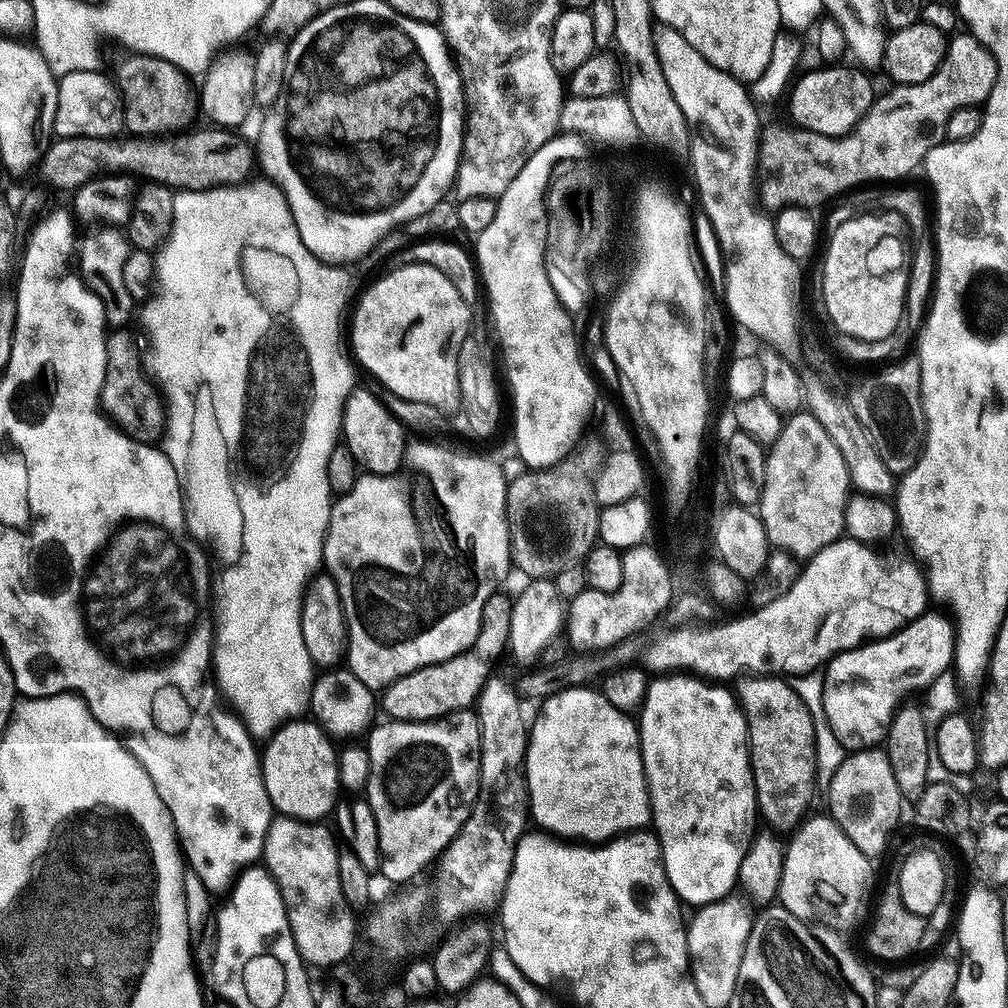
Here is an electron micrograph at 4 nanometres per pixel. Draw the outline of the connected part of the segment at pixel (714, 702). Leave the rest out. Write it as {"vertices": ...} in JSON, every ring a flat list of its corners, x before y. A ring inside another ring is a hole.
{"vertices":[[664,674,653,679,648,685,648,693,638,709,638,727,640,729,640,753,644,777,648,783,648,801,652,803,651,827,660,837,660,849,664,859,666,878,670,878,670,886,676,891,685,905,703,906,713,904,716,900,733,895,740,879,742,858,746,858,746,850,752,845,752,838,758,831,758,809,756,807,756,787,752,777,752,760,748,756,748,717,737,697,727,692,727,687,692,674]]}

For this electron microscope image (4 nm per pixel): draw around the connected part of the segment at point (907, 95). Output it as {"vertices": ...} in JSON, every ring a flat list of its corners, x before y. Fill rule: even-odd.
{"vertices":[[956,34,948,41,944,60,926,82,917,84,897,84,889,87,885,96,877,95,873,99,868,113,858,121,851,132,844,136,827,136,811,132,808,128,798,128,784,124,772,124,760,133,760,151,758,153,758,200,765,209,782,208,815,209,815,204,824,204,831,196,844,192,847,188,856,188,859,184,868,184,871,180,900,180,924,163,926,154,934,146,945,143,944,131,950,122,954,110,975,108,987,101,996,81,996,60,971,34]]}

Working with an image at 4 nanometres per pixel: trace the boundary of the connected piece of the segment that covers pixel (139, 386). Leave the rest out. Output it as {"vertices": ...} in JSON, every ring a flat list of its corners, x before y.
{"vertices":[[128,330,113,331,106,339,106,378,100,391,100,406,120,431,140,444,155,445,164,435,166,405,145,365,140,365,140,352]]}

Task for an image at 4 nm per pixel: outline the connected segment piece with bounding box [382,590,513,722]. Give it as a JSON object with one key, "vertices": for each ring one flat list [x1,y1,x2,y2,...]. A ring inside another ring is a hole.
{"vertices":[[498,590,493,594,493,596,488,596,486,598,486,606,482,610,482,622,480,623,480,629,478,630,478,638,474,638,474,642,464,651,462,654,458,654,454,658,450,658,446,662,438,662,437,664,431,664,425,668,419,668,414,670,410,675,403,676,401,680,394,681,390,687,383,689,382,692,382,712,385,712,385,717,391,718,392,720,414,720,417,722,423,722,425,720,438,720,442,716,448,716,451,712,462,712,471,709,476,703,476,699,480,696,480,691,484,688,484,684,493,675,492,663,499,658,500,655,505,655,508,639,510,638,510,614,512,613,512,601,513,597,511,595,507,596,504,590]]}

